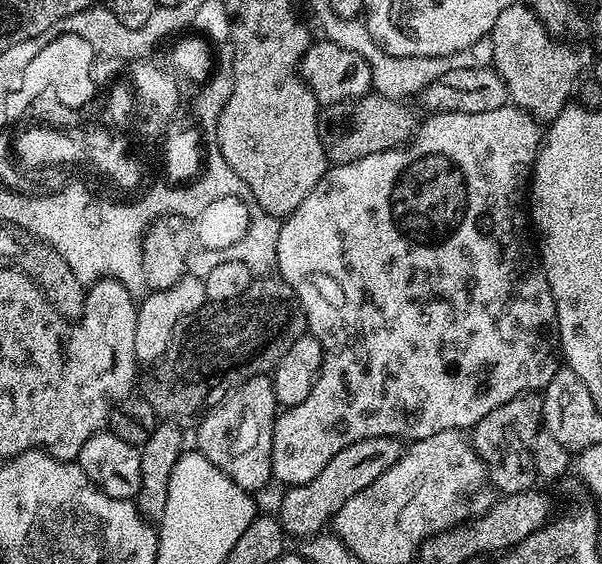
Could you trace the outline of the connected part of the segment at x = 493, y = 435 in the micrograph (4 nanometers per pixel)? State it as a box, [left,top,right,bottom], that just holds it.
[472,392,543,495]

